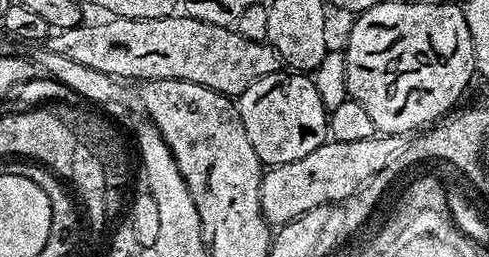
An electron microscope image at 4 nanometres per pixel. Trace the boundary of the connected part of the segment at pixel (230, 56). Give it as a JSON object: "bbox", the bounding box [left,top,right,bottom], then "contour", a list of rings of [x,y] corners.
{"bbox":[44,16,280,96],"contour":[[[110,16],[105,20],[107,22],[98,22],[95,26],[83,24],[76,28],[51,33],[44,43],[45,49],[60,52],[60,56],[68,56],[68,60],[76,60],[76,64],[96,68],[96,72],[109,74],[115,80],[123,80],[122,78],[142,78],[141,80],[183,78],[189,82],[204,84],[204,88],[212,88],[227,96],[240,96],[258,78],[277,74],[280,70],[279,56],[269,44],[248,40],[244,36],[240,36],[237,29],[228,26],[208,24],[185,16],[169,18]]]}

